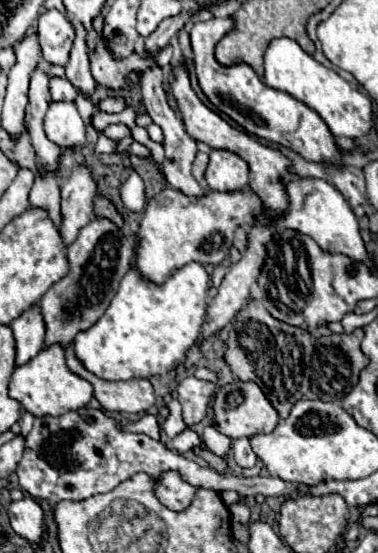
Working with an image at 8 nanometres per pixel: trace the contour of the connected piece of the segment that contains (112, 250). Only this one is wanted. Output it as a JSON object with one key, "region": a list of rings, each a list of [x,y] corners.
{"region":[[[91,220],[77,236],[77,240],[67,248],[69,272],[57,284],[53,284],[39,302],[41,316],[45,320],[45,346],[59,344],[67,348],[75,334],[89,330],[107,310],[123,274],[131,268],[133,246],[123,236],[123,232],[109,220]]]}

